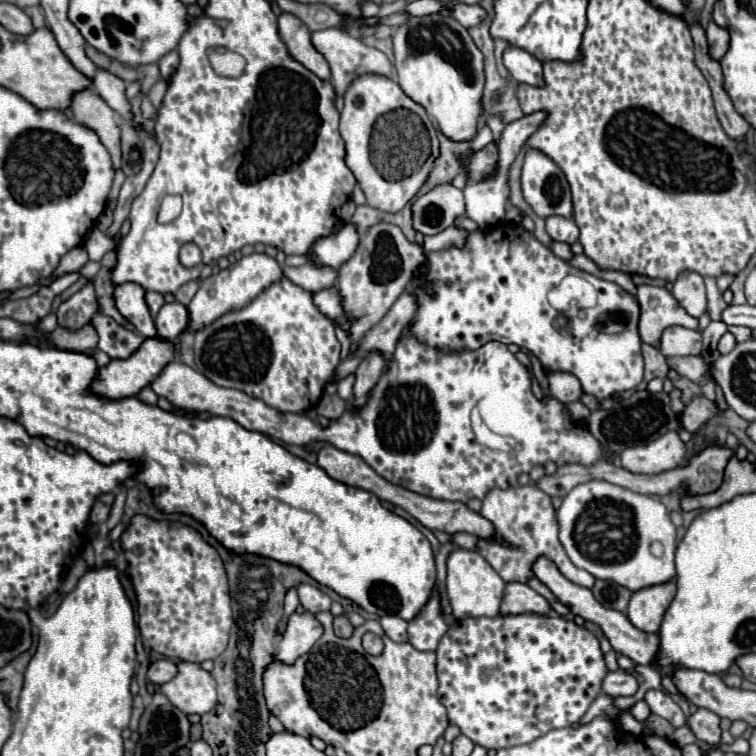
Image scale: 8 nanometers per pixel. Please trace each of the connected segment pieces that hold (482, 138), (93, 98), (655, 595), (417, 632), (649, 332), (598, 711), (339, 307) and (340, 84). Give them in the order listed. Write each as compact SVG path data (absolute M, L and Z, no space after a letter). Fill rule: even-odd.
M483 126L479 131L478 134L475 136L473 141L471 142L470 148L477 152L487 146L487 144L493 142L493 134L488 126Z
M83 90L73 96L71 112L75 122L93 130L103 146L109 150L113 160L113 170L121 168L121 148L119 148L119 116L107 106L107 102L93 90Z
M675 580L641 588L629 600L627 618L643 632L657 632L661 618L675 596Z
M433 588L429 602L423 606L423 610L409 622L409 642L417 650L437 650L439 640L447 632L447 620L441 608L441 596L439 588Z
M641 284L637 286L637 300L641 304L639 334L641 340L653 348L659 348L659 338L665 328L697 324L697 318L691 318L667 288Z
M599 694L597 700L589 706L589 710L585 712L585 716L581 718L583 724L591 722L595 716L601 716L601 714L607 714L609 718L617 718L619 716L619 710L611 704L611 698L607 694Z
M335 286L313 292L313 302L319 308L319 312L333 322L333 326L339 326L349 334L353 318L347 314L347 310L343 310L343 298Z
M327 28L327 30L319 30L311 34L311 42L315 46L315 50L319 54L325 56L325 60L329 62L331 68L331 84L335 86L337 94L341 96L345 92L345 88L361 74L381 74L381 76L391 76L391 62L387 60L387 56L377 50L367 46L361 38L357 38L351 32L345 32L341 28Z

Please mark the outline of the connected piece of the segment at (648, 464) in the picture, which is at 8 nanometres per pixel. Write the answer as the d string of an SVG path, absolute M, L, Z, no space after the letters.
M667 432L651 444L627 448L619 454L621 466L633 474L661 474L679 466L687 452L677 432Z

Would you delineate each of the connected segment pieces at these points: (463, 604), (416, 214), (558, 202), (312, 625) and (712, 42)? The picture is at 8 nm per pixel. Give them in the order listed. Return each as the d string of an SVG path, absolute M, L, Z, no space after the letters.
M455 548L447 558L447 598L451 604L453 618L461 620L467 616L489 616L495 618L499 614L499 604L503 598L505 582L501 576L487 564L485 558L481 558L475 550L459 550Z
M443 184L417 198L413 204L413 228L421 234L437 234L453 226L459 214L465 214L463 192L451 184Z
M529 150L521 174L523 198L541 218L573 218L573 200L561 168L543 152Z
M293 612L289 616L283 640L277 646L275 660L283 662L287 666L295 664L295 660L299 656L303 656L303 654L307 654L307 650L311 650L311 646L321 638L321 634L323 634L323 626L315 620L313 614Z
M709 22L705 30L707 30L709 54L711 54L711 58L719 60L719 58L725 54L727 46L729 46L729 34L727 34L727 30L719 28L719 26L717 26L717 24L713 24L713 22Z

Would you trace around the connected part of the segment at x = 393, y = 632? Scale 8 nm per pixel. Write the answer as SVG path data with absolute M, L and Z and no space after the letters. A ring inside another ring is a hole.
M383 616L383 618L381 618L381 626L383 626L385 634L387 634L393 642L408 641L408 623L405 622L405 620L401 620L399 616Z

